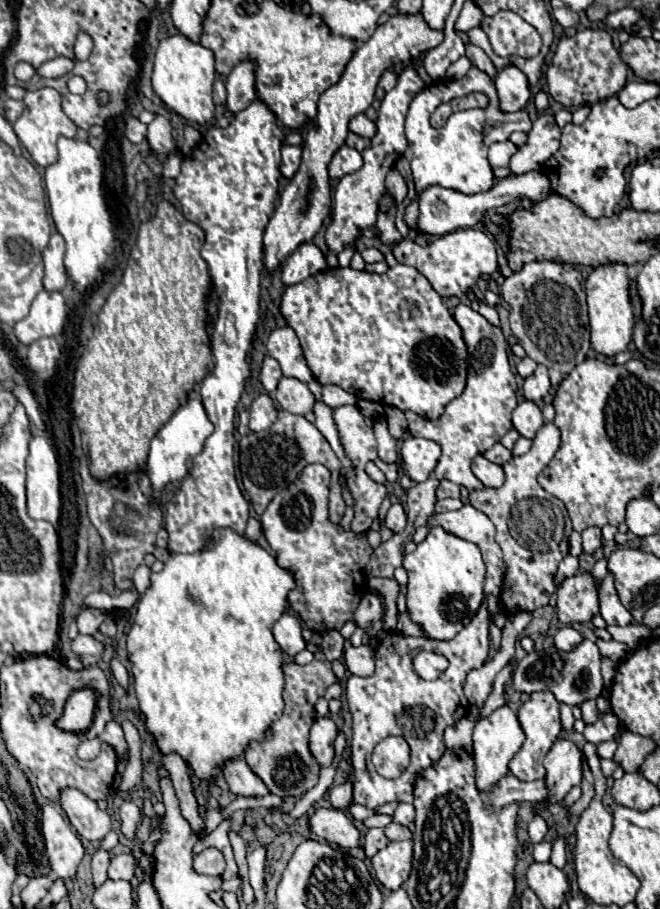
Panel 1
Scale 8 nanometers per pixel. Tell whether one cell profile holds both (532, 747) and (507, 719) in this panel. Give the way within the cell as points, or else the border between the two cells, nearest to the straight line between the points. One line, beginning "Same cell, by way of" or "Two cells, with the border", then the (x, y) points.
Two cells, with the border (511, 773), (509, 764), (515, 757), (515, 754), (519, 752), (521, 746), (523, 746), (526, 738), (517, 713)

